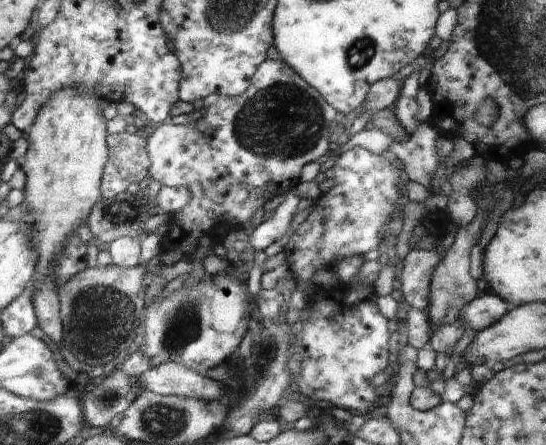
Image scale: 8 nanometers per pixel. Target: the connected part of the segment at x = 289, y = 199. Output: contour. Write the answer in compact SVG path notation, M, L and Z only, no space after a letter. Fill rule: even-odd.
M291 188L286 193L286 199L276 208L275 214L259 224L257 228L252 228L248 234L249 248L253 252L265 251L271 244L275 243L284 235L291 235L291 224L296 217L297 208L300 203L299 196L295 194L295 188Z

